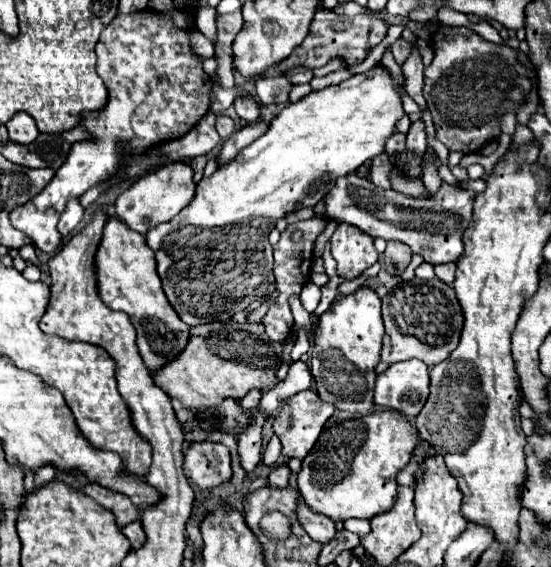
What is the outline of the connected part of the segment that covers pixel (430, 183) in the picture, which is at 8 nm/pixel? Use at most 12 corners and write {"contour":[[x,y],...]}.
{"contour":[[426,164],[422,182],[430,196],[442,186],[434,164]]}

